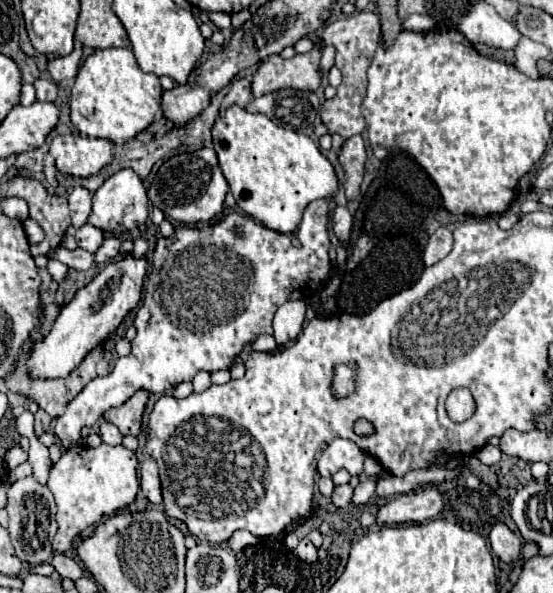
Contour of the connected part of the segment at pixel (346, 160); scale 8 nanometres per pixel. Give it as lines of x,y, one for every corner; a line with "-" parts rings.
353,135
339,149
339,163
345,171
345,195
347,199
355,199
359,195
359,187
363,183
363,167
365,167
365,145
361,135

